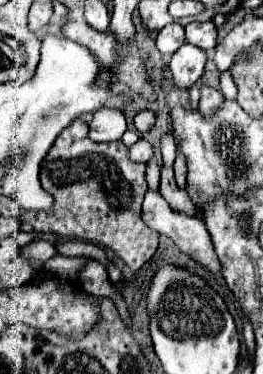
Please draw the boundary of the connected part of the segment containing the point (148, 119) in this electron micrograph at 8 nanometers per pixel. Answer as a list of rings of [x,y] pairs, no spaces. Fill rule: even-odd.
[[[144,110],[144,112],[140,112],[140,114],[136,114],[134,116],[134,120],[138,122],[138,126],[134,124],[134,128],[136,128],[136,132],[140,134],[140,136],[144,136],[146,132],[150,132],[152,130],[152,126],[154,126],[154,112],[152,110]],[[142,126],[142,128],[140,128]]]

